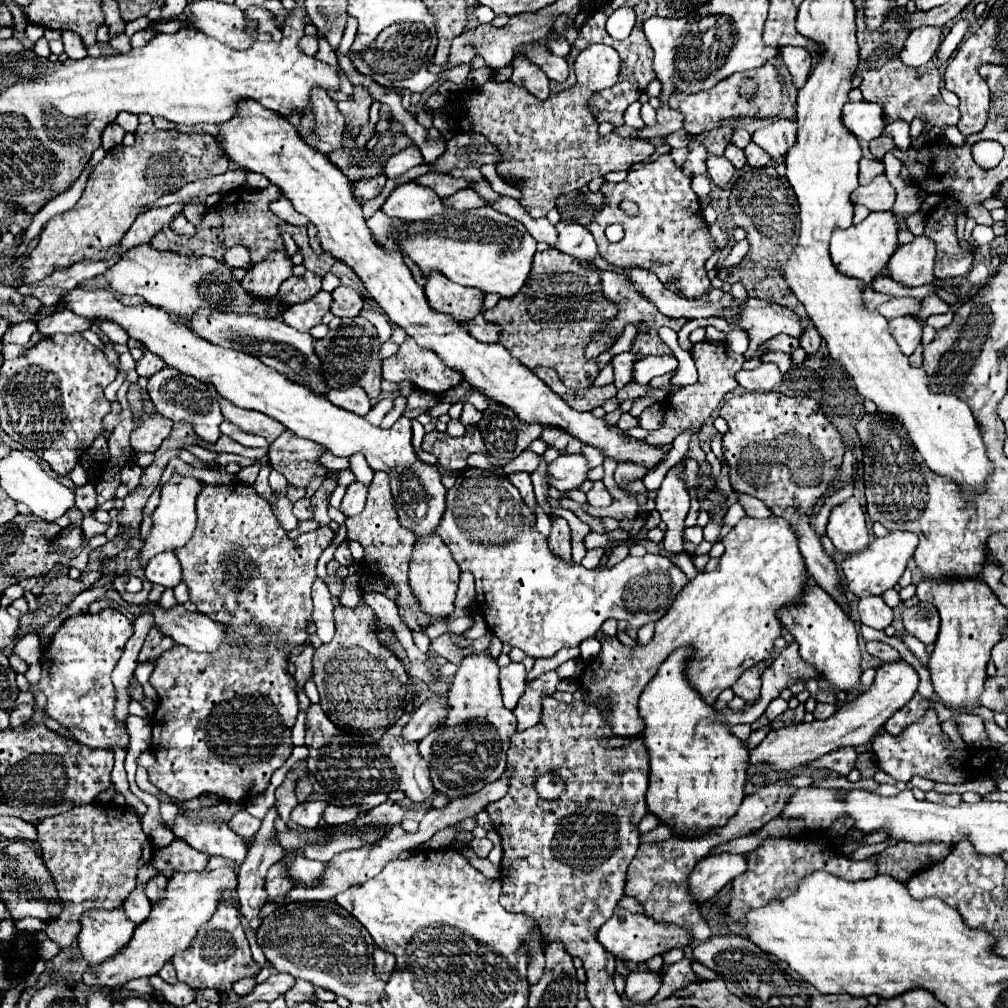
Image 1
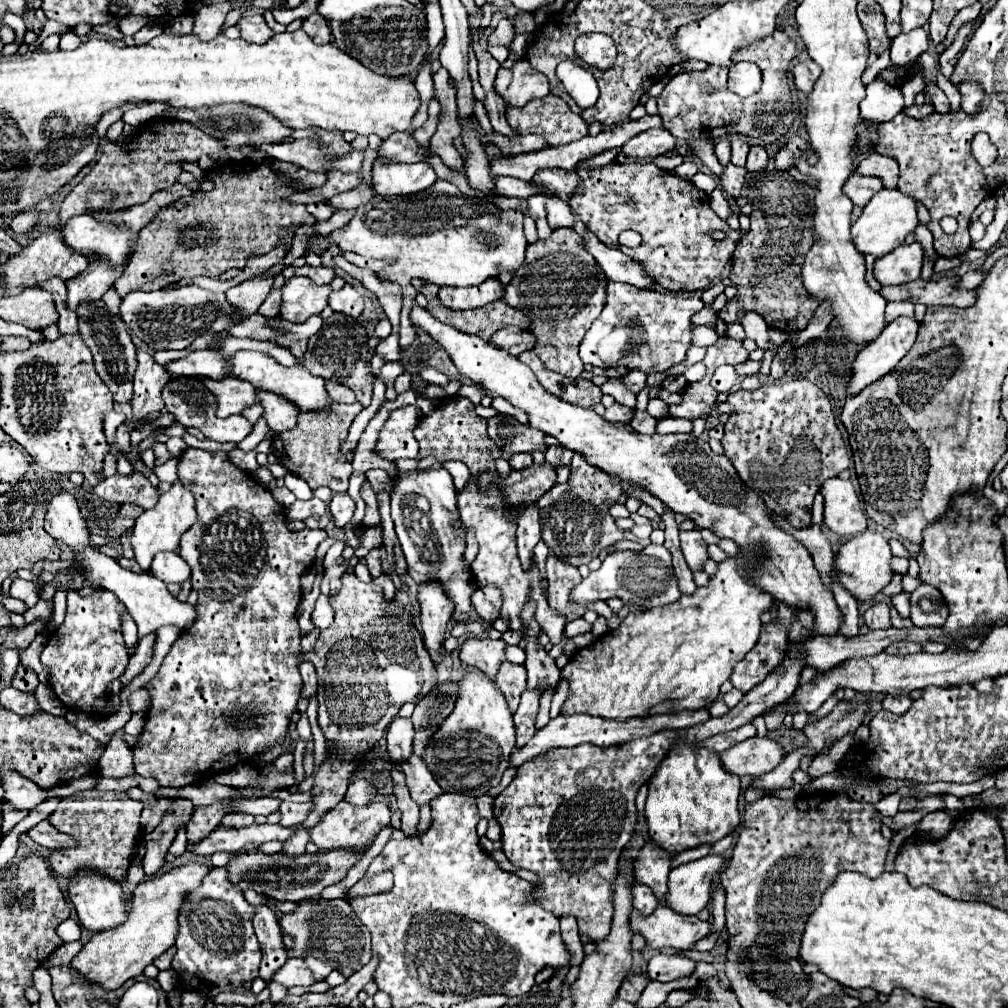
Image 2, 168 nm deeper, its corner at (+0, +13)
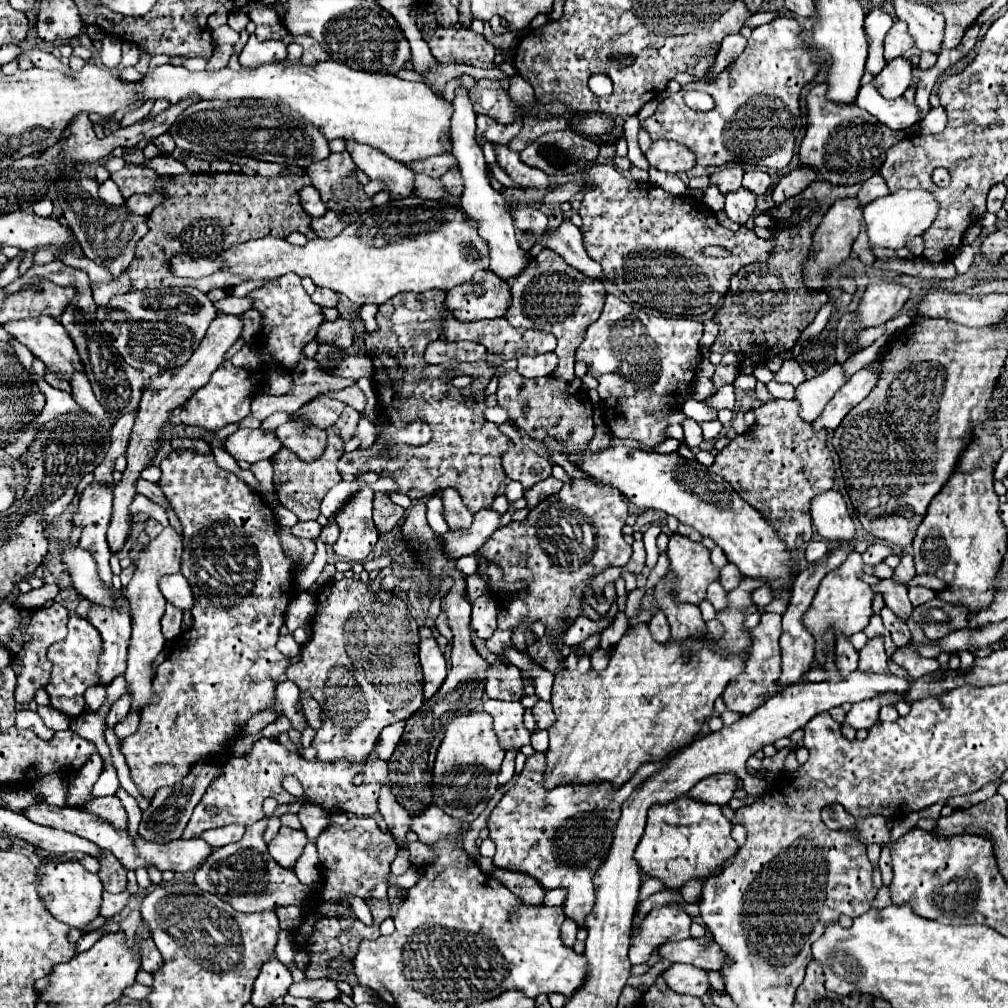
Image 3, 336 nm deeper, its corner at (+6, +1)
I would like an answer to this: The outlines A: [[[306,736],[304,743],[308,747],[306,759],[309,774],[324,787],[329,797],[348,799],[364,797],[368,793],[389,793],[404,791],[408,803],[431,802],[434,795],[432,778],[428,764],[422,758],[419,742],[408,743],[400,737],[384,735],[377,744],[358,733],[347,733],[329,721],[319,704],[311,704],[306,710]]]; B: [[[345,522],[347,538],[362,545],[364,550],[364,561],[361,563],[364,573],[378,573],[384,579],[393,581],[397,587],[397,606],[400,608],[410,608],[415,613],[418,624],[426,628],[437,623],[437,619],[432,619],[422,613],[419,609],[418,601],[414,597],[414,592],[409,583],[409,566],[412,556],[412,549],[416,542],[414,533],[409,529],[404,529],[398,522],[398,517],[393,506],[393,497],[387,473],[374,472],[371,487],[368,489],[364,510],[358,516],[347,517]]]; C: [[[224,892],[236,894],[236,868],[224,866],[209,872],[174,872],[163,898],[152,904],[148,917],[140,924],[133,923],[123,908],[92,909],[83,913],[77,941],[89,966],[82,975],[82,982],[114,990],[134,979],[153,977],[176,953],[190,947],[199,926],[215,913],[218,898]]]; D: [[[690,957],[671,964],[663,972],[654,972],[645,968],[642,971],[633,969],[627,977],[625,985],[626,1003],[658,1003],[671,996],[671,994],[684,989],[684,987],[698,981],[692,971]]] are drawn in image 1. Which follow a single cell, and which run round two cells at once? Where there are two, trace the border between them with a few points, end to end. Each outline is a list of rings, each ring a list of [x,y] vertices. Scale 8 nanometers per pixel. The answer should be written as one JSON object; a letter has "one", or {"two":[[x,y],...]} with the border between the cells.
{"A":"one","B":"one","C":{"two":[[137,924],[122,948],[97,965],[89,966]]},"D":{"two":[[661,972],[660,986],[651,998],[651,1001]]}}

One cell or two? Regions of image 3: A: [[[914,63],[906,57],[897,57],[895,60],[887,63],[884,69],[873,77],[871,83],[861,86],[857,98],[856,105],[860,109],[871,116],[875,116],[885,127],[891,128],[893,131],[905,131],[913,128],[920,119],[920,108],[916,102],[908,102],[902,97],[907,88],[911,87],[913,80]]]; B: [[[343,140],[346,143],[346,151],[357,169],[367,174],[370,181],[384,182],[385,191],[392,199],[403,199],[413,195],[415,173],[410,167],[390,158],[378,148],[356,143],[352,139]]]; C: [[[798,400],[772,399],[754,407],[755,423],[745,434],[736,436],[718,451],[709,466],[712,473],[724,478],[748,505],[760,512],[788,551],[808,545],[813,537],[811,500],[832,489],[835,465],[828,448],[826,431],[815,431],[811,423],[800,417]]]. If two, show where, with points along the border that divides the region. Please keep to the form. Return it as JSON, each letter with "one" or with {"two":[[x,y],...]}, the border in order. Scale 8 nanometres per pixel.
{"A":{"two":[[870,83],[885,98],[901,97]]},"B":"one","C":"one"}

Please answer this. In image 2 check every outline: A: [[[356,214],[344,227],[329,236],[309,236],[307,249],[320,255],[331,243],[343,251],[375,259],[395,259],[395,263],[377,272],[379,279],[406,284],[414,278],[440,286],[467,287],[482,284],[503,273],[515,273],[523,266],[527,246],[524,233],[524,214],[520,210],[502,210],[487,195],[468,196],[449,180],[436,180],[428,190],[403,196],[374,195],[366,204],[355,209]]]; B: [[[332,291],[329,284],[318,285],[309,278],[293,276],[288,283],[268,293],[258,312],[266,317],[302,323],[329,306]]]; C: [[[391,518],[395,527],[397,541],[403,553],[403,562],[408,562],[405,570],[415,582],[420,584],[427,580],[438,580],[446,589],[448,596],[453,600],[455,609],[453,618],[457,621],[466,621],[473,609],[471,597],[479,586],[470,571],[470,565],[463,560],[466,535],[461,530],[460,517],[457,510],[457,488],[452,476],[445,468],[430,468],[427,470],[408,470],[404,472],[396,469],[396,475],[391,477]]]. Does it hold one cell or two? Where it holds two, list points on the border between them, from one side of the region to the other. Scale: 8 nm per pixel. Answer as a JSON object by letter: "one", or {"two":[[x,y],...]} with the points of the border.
{"A":"one","B":{"two":[[285,285],[281,291],[279,316]]},"C":"one"}

